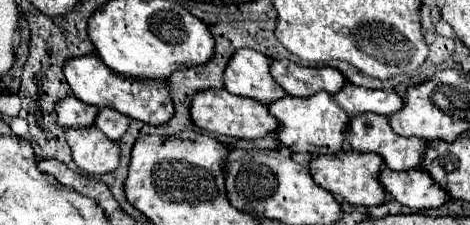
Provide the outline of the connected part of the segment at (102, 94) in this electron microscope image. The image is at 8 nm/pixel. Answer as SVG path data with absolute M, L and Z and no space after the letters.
M96 53L72 57L64 61L64 75L72 89L72 93L84 101L86 105L94 105L98 109L110 107L120 111L122 115L128 115L130 119L138 119L150 125L162 125L172 117L172 99L166 89L166 81L158 79L132 79L126 75L118 75L112 69L108 69L102 59Z

